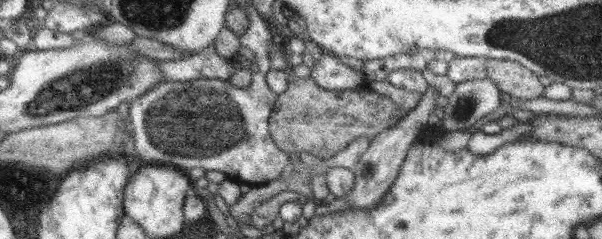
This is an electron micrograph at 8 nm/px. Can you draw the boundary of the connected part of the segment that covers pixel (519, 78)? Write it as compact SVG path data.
M485 58L485 72L499 91L510 97L529 100L542 96L537 75L515 61Z

